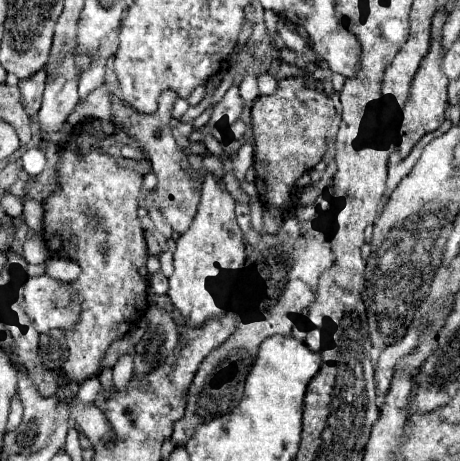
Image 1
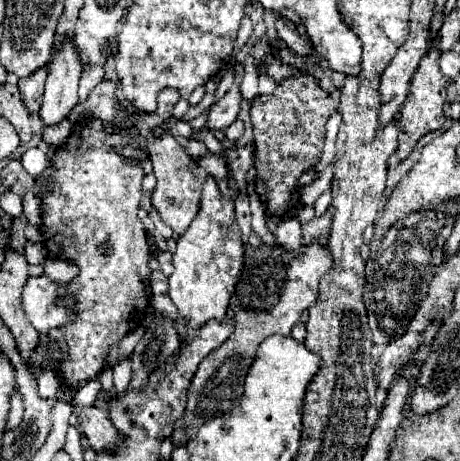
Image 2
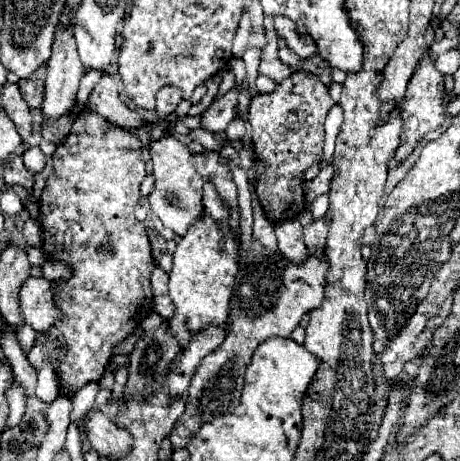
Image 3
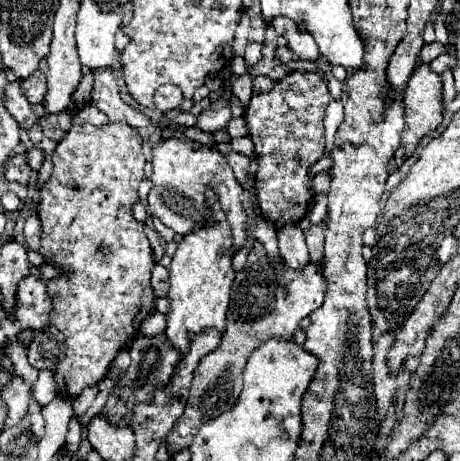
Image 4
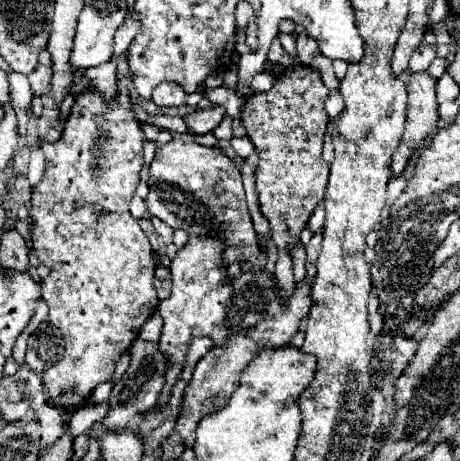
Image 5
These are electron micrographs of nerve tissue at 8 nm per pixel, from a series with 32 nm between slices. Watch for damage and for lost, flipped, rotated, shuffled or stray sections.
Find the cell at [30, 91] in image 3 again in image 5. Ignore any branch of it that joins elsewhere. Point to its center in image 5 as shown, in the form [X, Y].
[39, 81]

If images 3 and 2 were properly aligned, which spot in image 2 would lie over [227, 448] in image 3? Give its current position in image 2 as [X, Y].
[227, 448]

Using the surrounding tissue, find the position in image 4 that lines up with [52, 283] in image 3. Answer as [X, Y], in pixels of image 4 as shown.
[52, 283]

